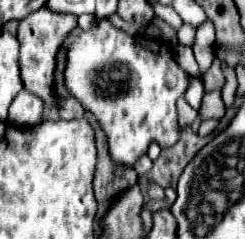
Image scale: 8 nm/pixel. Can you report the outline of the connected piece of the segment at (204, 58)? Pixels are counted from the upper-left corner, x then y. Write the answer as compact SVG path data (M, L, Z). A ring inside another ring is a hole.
M207 19L205 23L201 23L197 27L195 45L193 45L195 59L197 59L197 65L199 65L199 71L201 73L205 73L211 67L213 59L215 59L213 45L215 45L215 29L213 29L213 23Z

